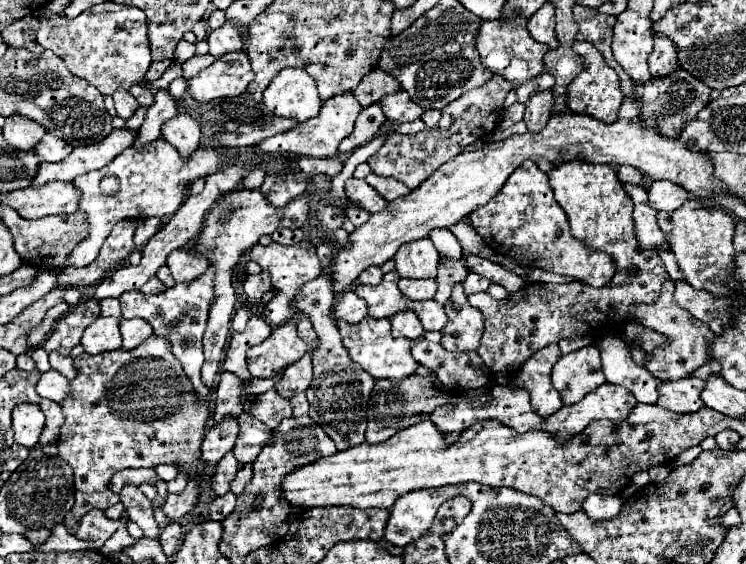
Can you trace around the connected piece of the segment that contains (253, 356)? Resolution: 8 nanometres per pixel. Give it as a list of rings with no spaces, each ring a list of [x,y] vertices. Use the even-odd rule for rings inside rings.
[[[296,324],[272,328],[272,334],[260,344],[248,350],[248,370],[254,378],[272,378],[274,372],[284,370],[292,362],[298,362],[306,352],[312,354],[318,346],[318,338],[308,344],[296,334]]]

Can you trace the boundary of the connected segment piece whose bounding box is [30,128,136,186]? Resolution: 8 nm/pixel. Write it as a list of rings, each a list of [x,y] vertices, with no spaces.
[[[112,130],[102,142],[90,144],[90,146],[80,146],[74,148],[68,158],[50,164],[42,162],[36,170],[36,176],[32,178],[30,186],[42,186],[46,182],[56,182],[56,180],[74,180],[80,174],[86,174],[90,170],[98,170],[100,166],[106,166],[110,160],[114,160],[122,150],[132,146],[136,136],[136,130]]]

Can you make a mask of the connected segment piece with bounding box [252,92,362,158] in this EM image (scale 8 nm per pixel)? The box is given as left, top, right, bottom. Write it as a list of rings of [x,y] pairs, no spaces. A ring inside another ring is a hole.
[[[348,92],[344,94],[338,94],[330,100],[326,100],[322,104],[322,110],[316,118],[308,120],[308,122],[302,122],[296,130],[288,130],[288,132],[282,132],[282,134],[276,134],[272,138],[266,138],[264,142],[252,146],[256,152],[262,152],[262,154],[272,154],[272,152],[278,152],[278,154],[292,154],[292,156],[310,156],[310,158],[330,158],[336,154],[336,148],[338,144],[352,134],[352,128],[354,128],[354,120],[356,116],[360,114],[360,104],[356,102],[356,98]]]

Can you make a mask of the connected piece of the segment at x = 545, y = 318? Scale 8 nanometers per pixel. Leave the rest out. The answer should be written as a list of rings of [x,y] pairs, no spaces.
[[[564,162],[554,168],[554,172],[550,172],[550,186],[554,190],[556,202],[568,214],[572,236],[578,238],[588,250],[604,252],[614,258],[616,272],[608,286],[602,288],[586,286],[584,282],[574,280],[564,284],[532,282],[526,284],[520,292],[508,294],[504,300],[494,300],[486,292],[468,296],[468,302],[484,314],[484,334],[476,352],[492,372],[502,372],[504,366],[516,370],[536,350],[548,344],[556,344],[558,340],[572,336],[600,338],[600,330],[608,330],[606,334],[622,338],[632,354],[632,360],[638,366],[644,366],[648,352],[642,350],[640,342],[628,340],[624,336],[624,326],[638,324],[630,314],[632,306],[656,302],[664,282],[670,276],[664,270],[658,252],[644,250],[636,242],[632,200],[624,192],[622,182],[616,176],[616,168],[604,164],[592,166],[586,162]]]

